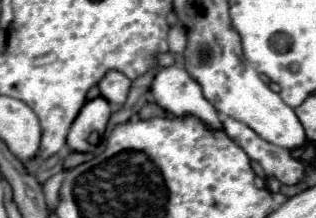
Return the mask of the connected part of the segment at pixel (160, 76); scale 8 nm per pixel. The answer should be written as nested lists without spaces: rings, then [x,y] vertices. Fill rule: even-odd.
[[[177,65],[161,67],[157,71],[151,85],[151,93],[155,101],[175,117],[191,115],[211,131],[223,127],[217,109],[203,97],[199,83],[195,83],[185,73],[185,69]]]

